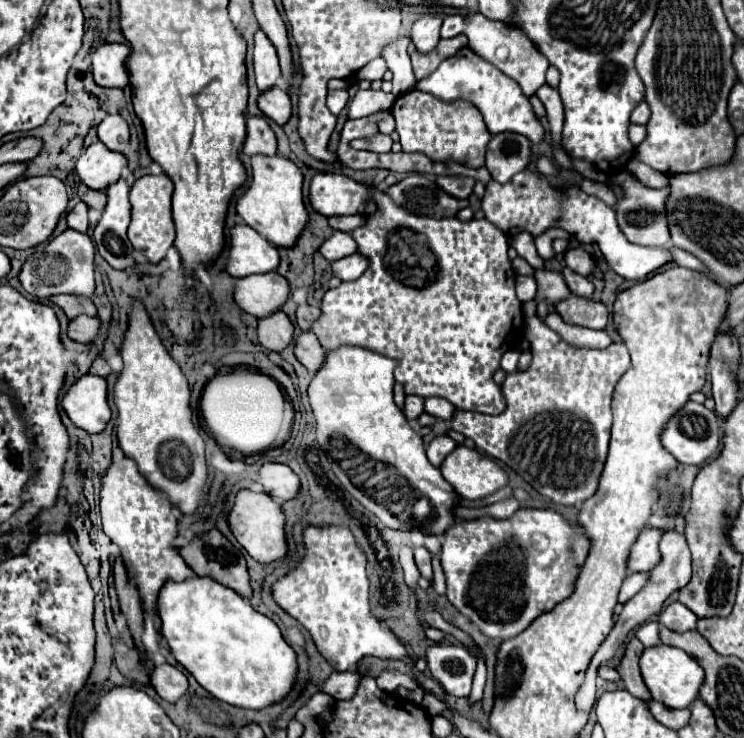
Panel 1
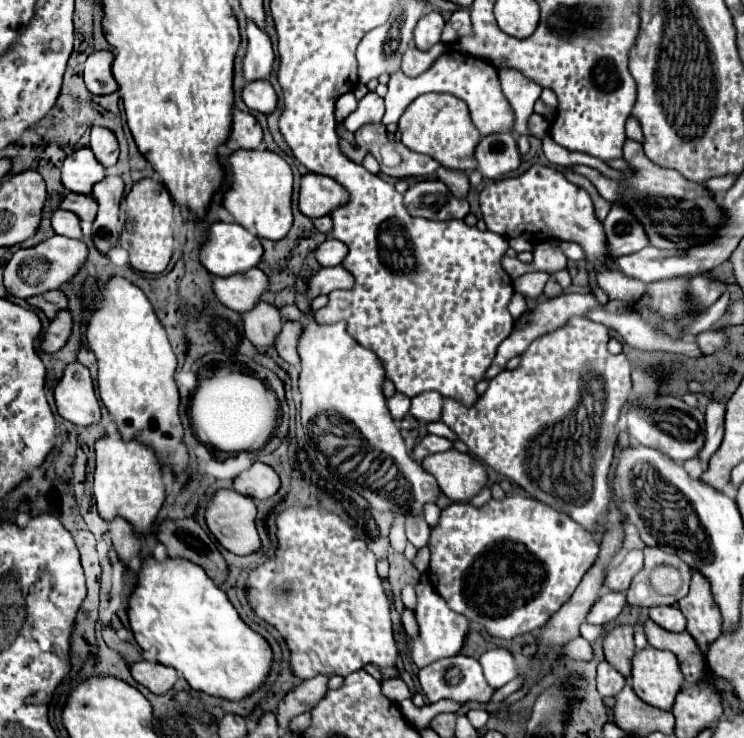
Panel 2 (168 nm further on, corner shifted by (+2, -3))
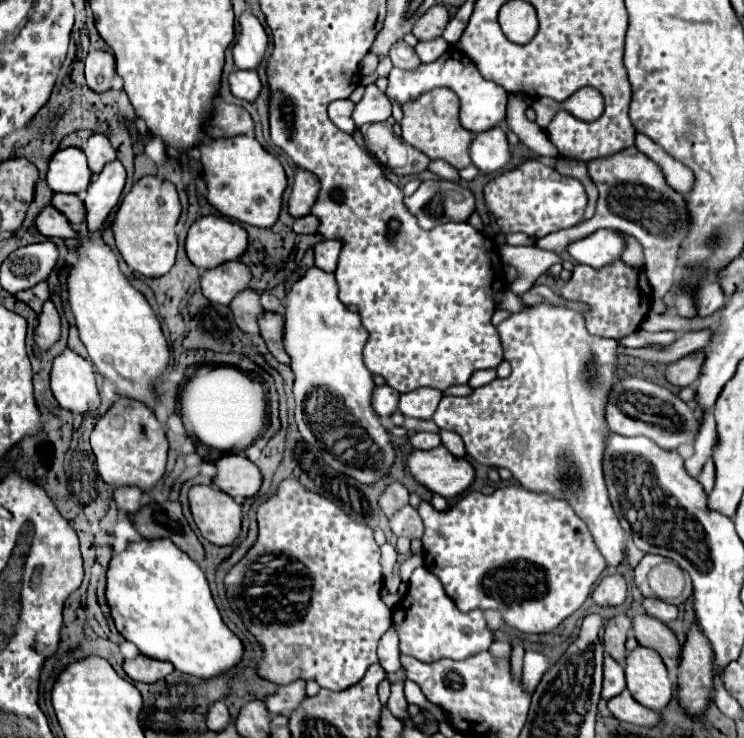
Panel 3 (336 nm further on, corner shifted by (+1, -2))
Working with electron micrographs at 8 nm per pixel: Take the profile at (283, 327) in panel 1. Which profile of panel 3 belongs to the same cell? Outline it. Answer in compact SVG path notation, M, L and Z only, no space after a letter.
M244 290L234 298L230 308L234 312L234 320L240 330L244 330L246 334L256 334L256 336L260 334L258 318L260 314L264 314L264 308L260 304L260 294L256 294L254 290Z

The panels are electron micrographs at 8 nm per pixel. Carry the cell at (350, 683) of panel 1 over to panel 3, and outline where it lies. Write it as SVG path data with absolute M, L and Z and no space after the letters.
M296 680L292 684L280 686L276 694L268 696L264 702L270 714L290 714L292 710L296 710L296 706L300 706L304 698L306 698L306 682Z

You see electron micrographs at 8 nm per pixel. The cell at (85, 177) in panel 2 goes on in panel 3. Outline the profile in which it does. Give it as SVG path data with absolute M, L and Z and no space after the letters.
M80 148L58 150L48 166L48 186L54 192L78 194L92 182L92 170Z

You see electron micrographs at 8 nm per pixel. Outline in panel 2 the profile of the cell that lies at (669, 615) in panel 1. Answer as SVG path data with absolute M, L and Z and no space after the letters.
M651 607L649 609L649 619L661 625L667 631L685 631L685 617L677 607Z

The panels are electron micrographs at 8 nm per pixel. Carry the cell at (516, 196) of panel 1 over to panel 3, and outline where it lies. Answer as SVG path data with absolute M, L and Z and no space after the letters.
M530 160L516 170L504 172L490 180L484 186L484 202L504 234L524 232L530 238L542 238L546 234L580 224L584 220L588 196L576 178L562 176L542 162Z

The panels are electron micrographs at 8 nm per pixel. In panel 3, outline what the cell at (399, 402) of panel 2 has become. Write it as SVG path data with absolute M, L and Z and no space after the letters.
M380 386L374 390L372 396L372 404L376 414L380 416L392 416L398 410L398 400L400 400L400 392L392 390L390 386Z

